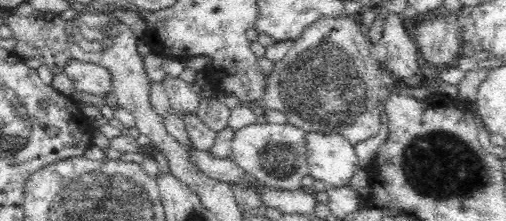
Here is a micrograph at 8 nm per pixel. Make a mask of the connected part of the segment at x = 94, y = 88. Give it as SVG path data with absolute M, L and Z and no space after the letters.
M70 58L63 72L66 73L68 79L74 83L75 90L104 98L112 89L111 73L105 67Z

